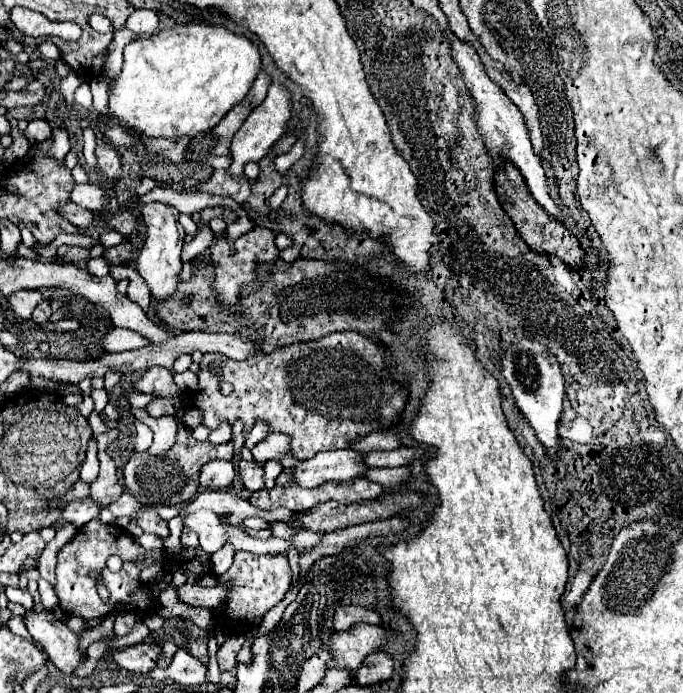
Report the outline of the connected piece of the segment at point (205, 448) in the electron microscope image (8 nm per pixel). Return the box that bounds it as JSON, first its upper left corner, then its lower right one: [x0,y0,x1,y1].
[124,420,234,508]

